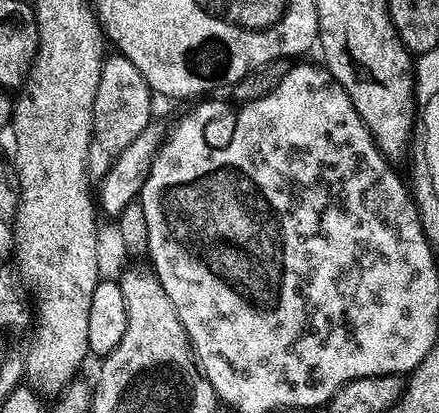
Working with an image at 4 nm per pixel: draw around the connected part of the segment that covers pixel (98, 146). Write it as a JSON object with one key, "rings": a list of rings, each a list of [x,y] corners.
{"rings":[[[116,52],[105,57],[102,76],[98,80],[98,92],[94,96],[94,112],[92,113],[92,139],[88,145],[88,176],[89,179],[99,180],[106,176],[106,172],[114,164],[114,160],[132,143],[146,128],[148,122],[153,121],[152,101],[154,95],[146,84],[142,72],[130,64],[124,55]]]}

